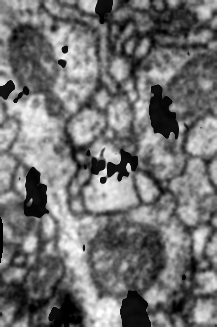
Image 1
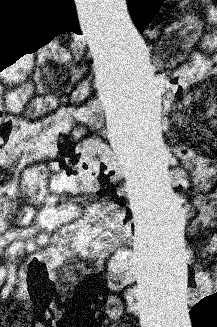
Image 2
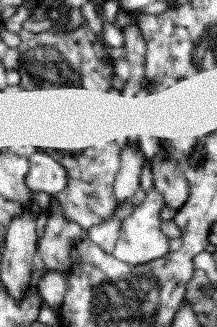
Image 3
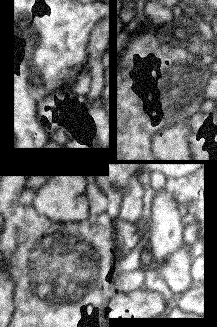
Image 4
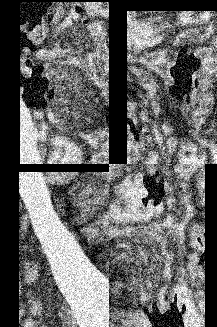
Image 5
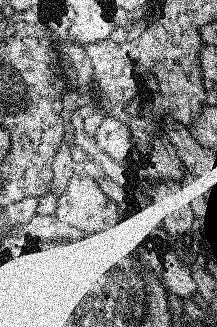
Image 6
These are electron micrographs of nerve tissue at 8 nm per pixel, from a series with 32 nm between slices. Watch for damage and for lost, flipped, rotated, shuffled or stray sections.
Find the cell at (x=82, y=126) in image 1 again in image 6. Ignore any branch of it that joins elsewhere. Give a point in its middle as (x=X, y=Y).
(x=112, y=137)

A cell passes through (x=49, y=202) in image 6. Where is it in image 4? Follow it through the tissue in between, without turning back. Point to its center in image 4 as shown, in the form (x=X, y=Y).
(x=98, y=203)

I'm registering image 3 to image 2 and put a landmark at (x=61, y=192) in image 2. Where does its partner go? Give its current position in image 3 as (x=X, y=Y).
(x=144, y=197)

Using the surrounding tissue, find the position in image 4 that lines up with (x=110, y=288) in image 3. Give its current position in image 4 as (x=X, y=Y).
(x=84, y=247)

